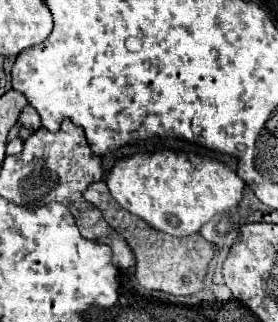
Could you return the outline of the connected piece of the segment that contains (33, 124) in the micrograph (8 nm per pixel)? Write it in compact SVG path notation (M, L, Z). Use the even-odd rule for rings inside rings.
M30 104L20 112L18 122L20 122L24 128L28 128L28 130L38 130L38 128L42 126L42 124L40 124L40 116L38 116L38 112L36 112Z

